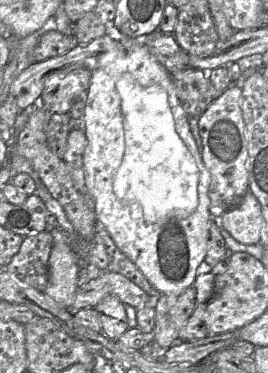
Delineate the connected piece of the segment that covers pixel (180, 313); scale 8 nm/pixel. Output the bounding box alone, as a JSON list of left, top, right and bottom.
[154,286,196,349]

